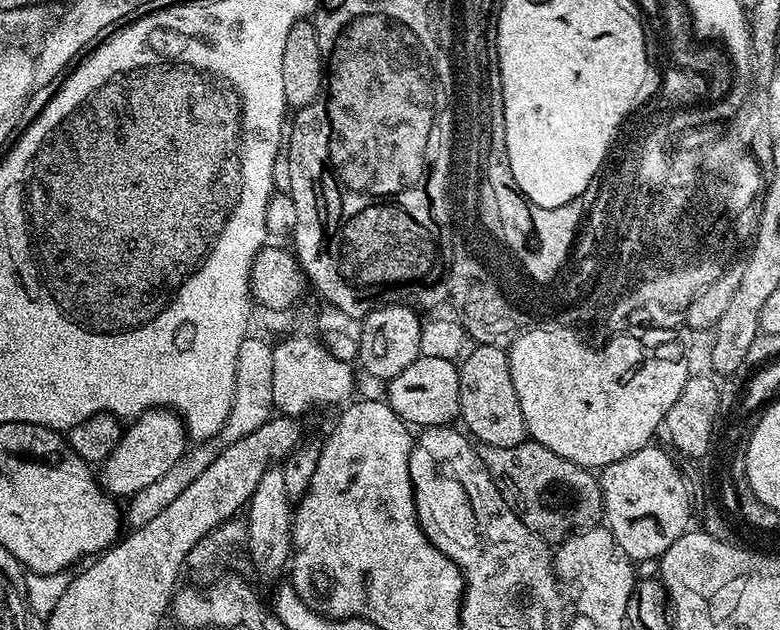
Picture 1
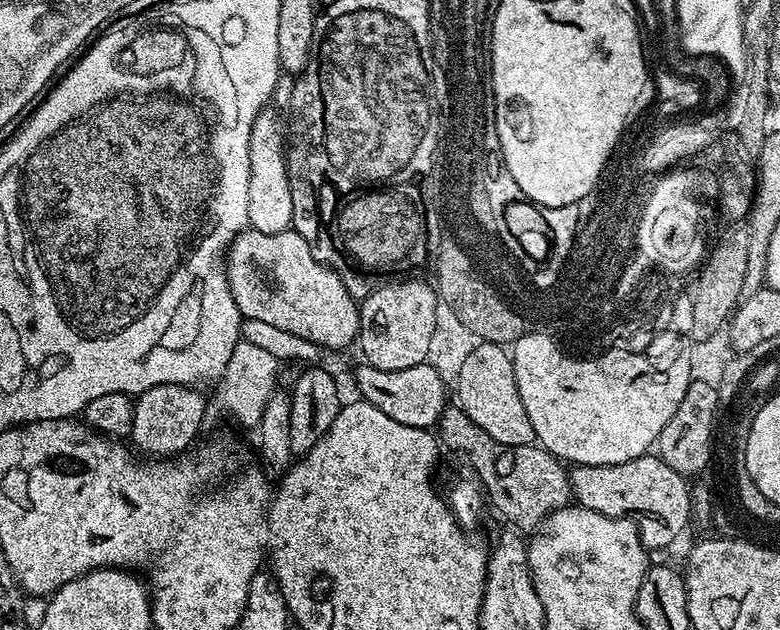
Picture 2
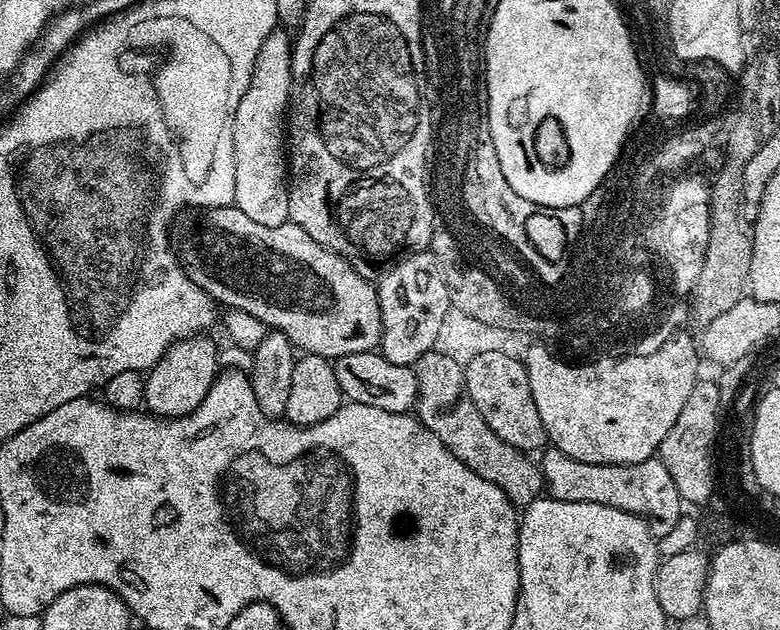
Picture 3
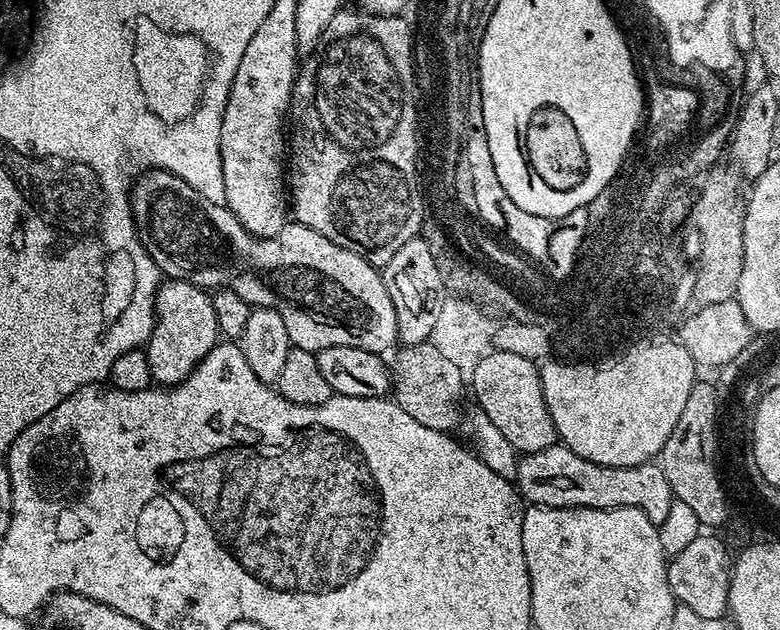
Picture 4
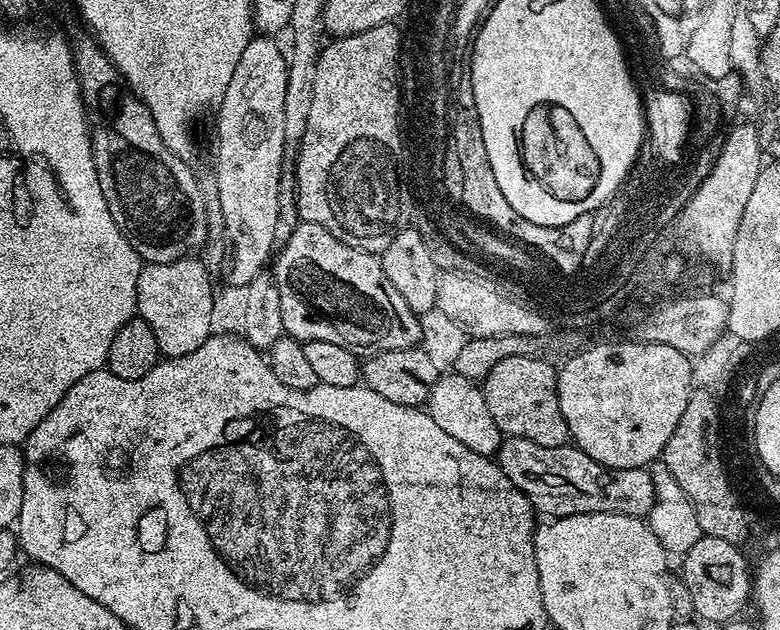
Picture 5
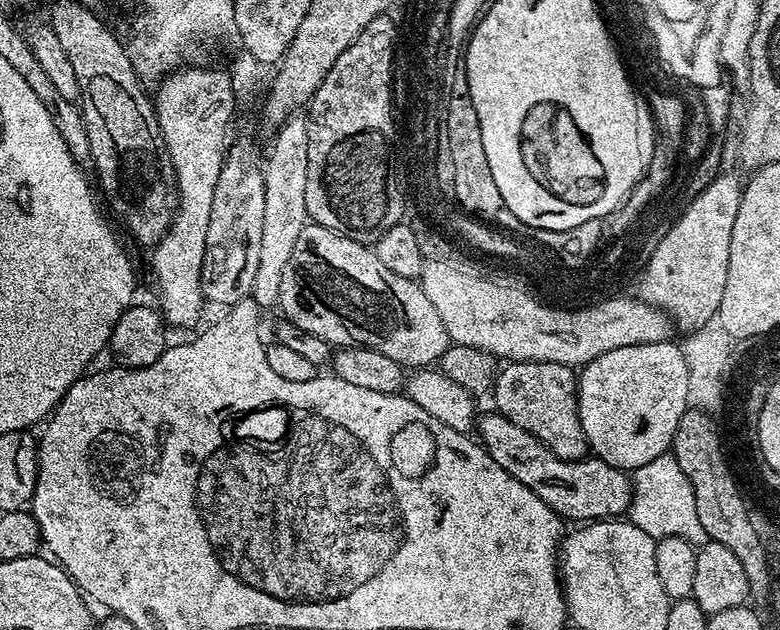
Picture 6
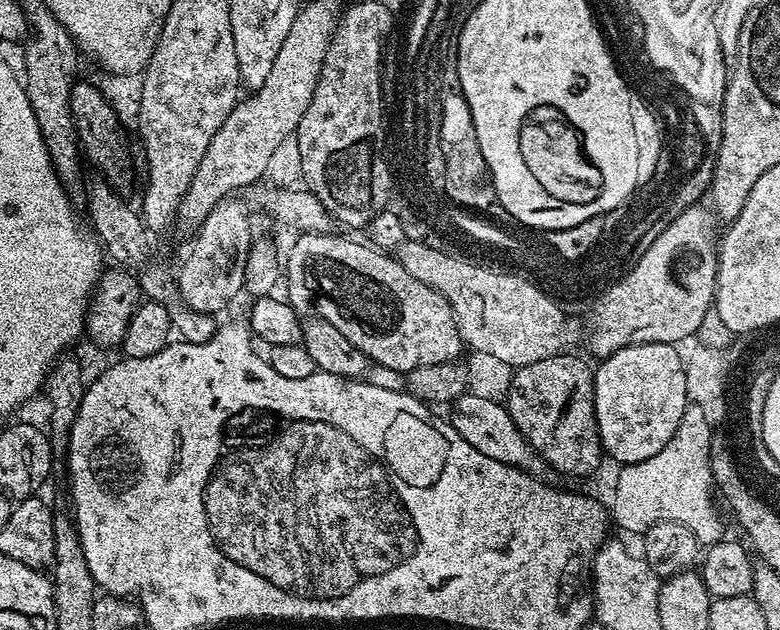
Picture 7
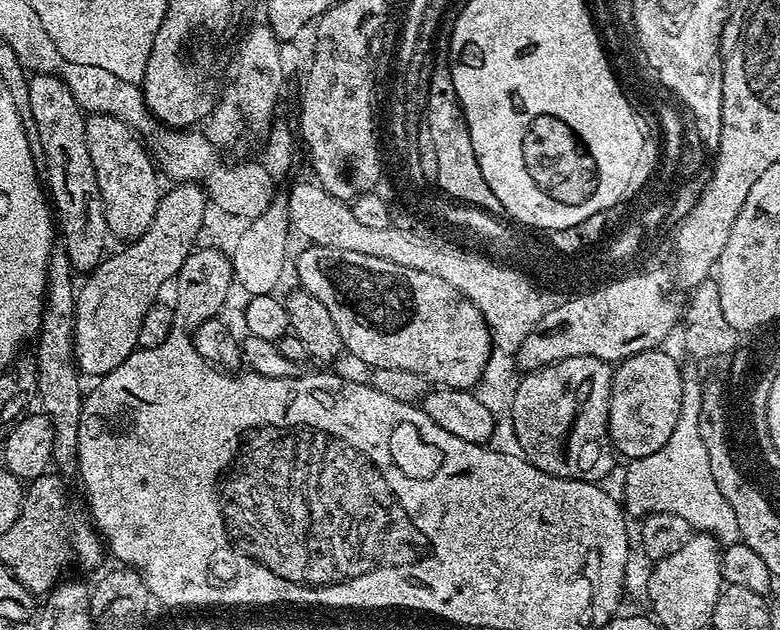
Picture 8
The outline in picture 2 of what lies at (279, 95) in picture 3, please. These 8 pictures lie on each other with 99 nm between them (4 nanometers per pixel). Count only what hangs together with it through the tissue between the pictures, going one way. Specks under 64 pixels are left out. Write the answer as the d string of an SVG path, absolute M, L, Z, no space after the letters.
M266 106L255 119L250 136L251 176L248 223L260 233L282 233L292 225L293 198L288 178L286 134L281 118Z

